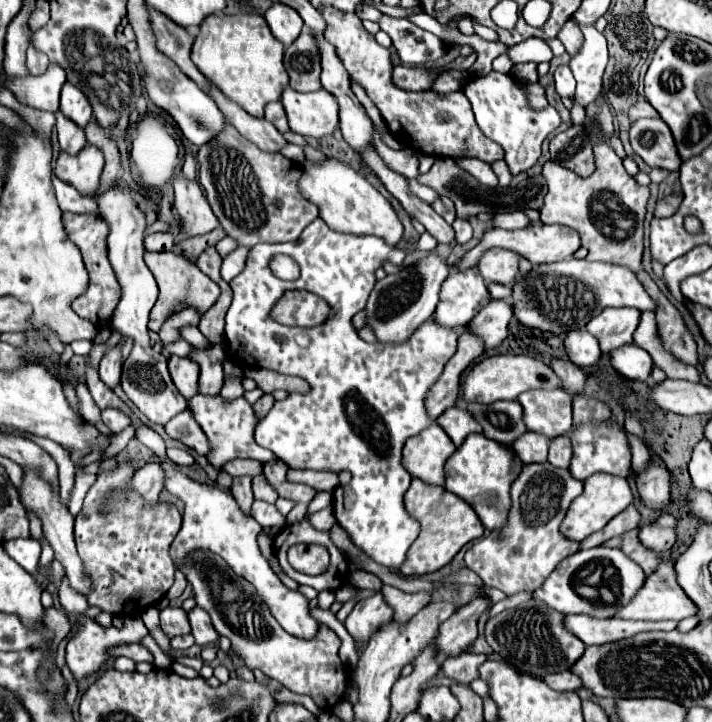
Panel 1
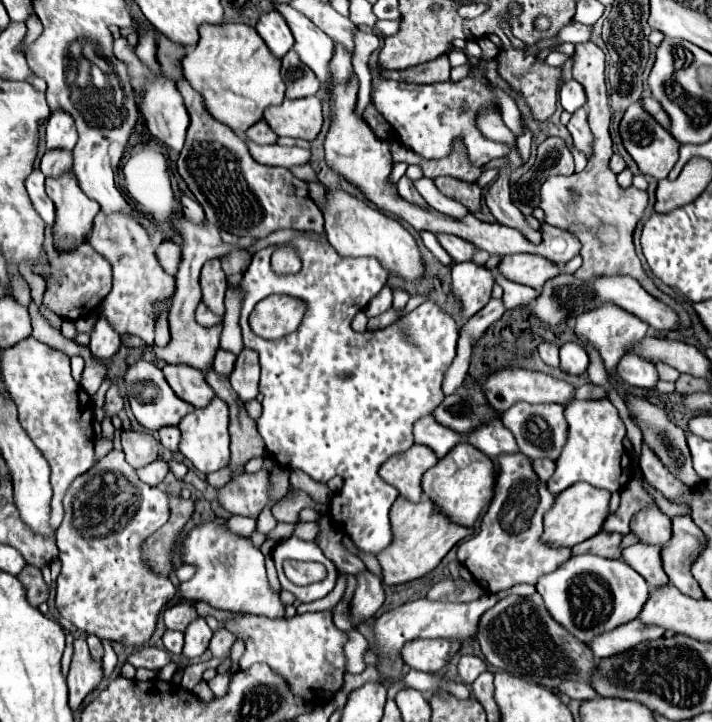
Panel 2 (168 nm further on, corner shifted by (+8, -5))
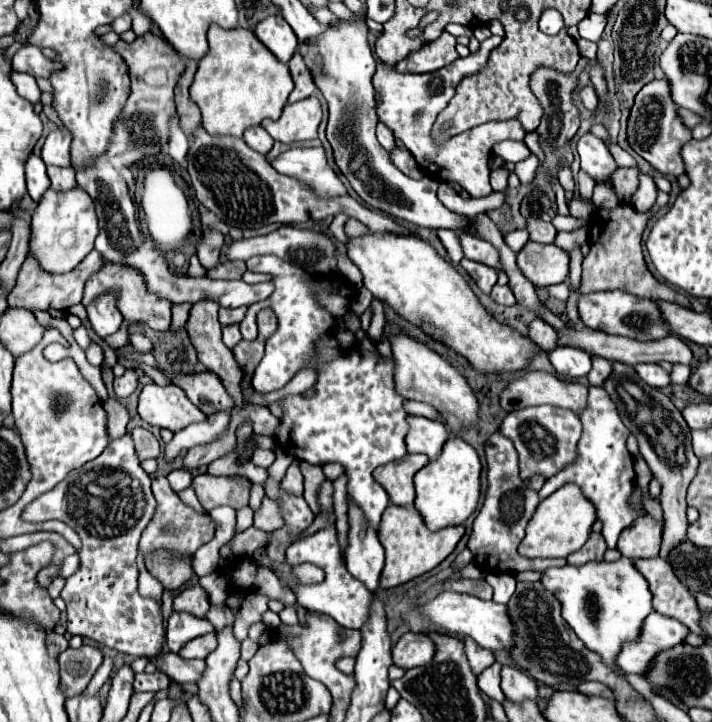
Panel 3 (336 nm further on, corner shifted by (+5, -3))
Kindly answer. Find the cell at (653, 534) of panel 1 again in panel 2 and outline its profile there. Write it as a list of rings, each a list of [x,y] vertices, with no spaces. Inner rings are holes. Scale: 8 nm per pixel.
[[[634,543],[622,551],[622,559],[636,569],[650,587],[660,587],[668,583],[668,577],[662,569],[662,559],[660,559],[660,549],[658,545],[644,545],[644,543]]]

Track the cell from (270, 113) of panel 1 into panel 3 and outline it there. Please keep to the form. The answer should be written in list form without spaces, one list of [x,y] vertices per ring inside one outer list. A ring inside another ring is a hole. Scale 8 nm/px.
[[[257,125],[257,127],[249,127],[249,129],[245,131],[243,139],[245,139],[245,143],[247,143],[251,149],[255,149],[255,151],[261,153],[261,155],[267,155],[267,153],[271,151],[273,143],[275,143],[273,137],[271,137],[261,125]]]

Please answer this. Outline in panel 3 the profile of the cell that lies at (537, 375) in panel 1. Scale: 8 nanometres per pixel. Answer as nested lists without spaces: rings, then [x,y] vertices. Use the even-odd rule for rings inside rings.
[[[531,371],[509,383],[501,393],[501,407],[505,411],[519,411],[533,405],[553,405],[579,413],[587,407],[587,387],[561,381],[545,371]]]

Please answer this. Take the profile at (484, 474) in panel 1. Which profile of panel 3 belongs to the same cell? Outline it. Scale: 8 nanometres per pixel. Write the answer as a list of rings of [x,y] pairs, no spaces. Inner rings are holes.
[[[447,439],[441,455],[429,461],[415,475],[415,509],[421,513],[423,523],[431,531],[439,531],[449,525],[461,525],[479,503],[481,495],[481,461],[477,451],[463,439]]]

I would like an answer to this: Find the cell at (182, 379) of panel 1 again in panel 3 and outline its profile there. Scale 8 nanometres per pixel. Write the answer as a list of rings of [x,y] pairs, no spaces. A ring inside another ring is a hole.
[[[167,373],[167,377],[173,377],[173,381],[185,391],[189,401],[195,403],[205,415],[235,407],[233,397],[225,391],[225,385],[213,373]]]

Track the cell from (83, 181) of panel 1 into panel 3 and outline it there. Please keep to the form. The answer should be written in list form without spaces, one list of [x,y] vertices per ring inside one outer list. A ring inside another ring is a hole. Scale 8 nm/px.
[[[75,187],[61,195],[53,189],[47,189],[31,215],[29,255],[41,263],[43,271],[49,271],[53,275],[67,273],[77,267],[87,253],[91,253],[97,233],[97,215],[93,211],[91,197],[83,189]]]

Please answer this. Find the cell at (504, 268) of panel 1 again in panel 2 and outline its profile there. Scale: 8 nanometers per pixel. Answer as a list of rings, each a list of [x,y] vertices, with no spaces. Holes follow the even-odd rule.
[[[520,253],[520,255],[506,255],[506,257],[502,257],[502,261],[498,263],[498,271],[508,281],[540,289],[542,283],[552,279],[552,277],[556,277],[560,269],[558,269],[558,265],[550,263],[544,257]]]

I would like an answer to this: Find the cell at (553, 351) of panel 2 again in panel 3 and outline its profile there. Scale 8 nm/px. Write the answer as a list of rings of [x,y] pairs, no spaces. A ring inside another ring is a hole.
[[[535,317],[531,323],[529,323],[529,337],[541,345],[543,349],[547,351],[553,351],[555,349],[555,341],[557,341],[557,331],[553,327],[549,327],[541,317]]]

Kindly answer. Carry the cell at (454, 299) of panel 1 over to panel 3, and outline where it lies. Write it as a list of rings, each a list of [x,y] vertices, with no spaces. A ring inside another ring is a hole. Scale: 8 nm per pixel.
[[[461,259],[461,265],[477,281],[477,285],[483,293],[489,293],[491,287],[497,283],[497,271],[493,267],[487,267],[483,263],[469,261],[469,259]]]

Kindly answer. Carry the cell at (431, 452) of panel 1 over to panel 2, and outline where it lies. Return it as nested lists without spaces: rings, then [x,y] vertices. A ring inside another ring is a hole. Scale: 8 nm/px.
[[[412,445],[404,453],[396,453],[390,457],[382,467],[380,475],[386,483],[394,485],[400,495],[406,499],[418,503],[422,499],[422,475],[438,463],[438,457],[432,449],[426,449],[426,445]]]

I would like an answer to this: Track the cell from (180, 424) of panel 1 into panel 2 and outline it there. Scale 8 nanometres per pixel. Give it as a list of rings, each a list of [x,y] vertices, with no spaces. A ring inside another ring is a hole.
[[[178,426],[163,427],[158,431],[158,435],[162,447],[166,447],[166,449],[170,449],[170,451],[178,451],[180,437],[182,437]]]

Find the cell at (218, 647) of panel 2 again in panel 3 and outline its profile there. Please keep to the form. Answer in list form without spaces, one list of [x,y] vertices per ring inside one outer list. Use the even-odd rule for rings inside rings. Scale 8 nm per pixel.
[[[215,605],[211,607],[211,611],[207,613],[207,619],[215,625],[215,629],[223,629],[225,625],[233,625],[233,611],[227,605]]]

